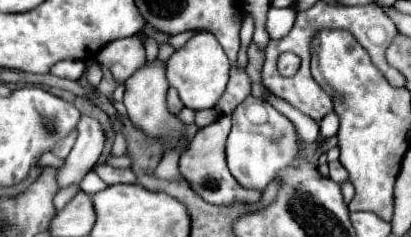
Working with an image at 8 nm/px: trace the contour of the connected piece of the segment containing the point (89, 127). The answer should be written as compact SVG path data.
M81 117L77 131L79 131L79 137L77 137L71 153L67 155L67 159L57 169L57 175L55 175L59 189L81 183L81 179L95 167L95 163L103 151L105 135L103 135L101 125L95 119Z

